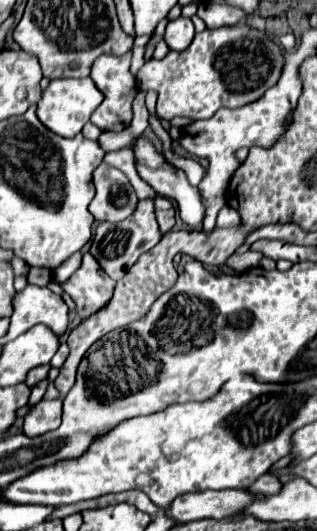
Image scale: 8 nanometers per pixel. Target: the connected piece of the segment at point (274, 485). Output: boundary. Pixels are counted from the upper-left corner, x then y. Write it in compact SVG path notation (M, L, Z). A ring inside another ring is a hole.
M264 474L264 476L260 476L260 478L248 488L248 492L250 492L250 494L256 494L256 496L264 496L264 494L268 496L268 494L280 492L280 488L282 488L282 484L280 484L278 476Z

